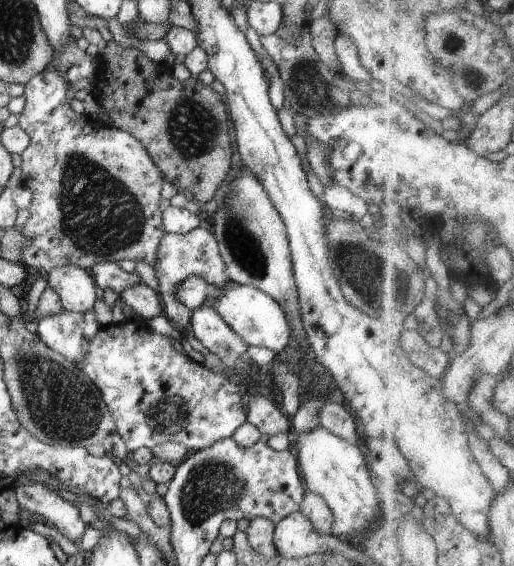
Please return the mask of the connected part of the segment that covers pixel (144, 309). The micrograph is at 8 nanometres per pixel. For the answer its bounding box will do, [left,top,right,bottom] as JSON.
[119,283,163,322]

